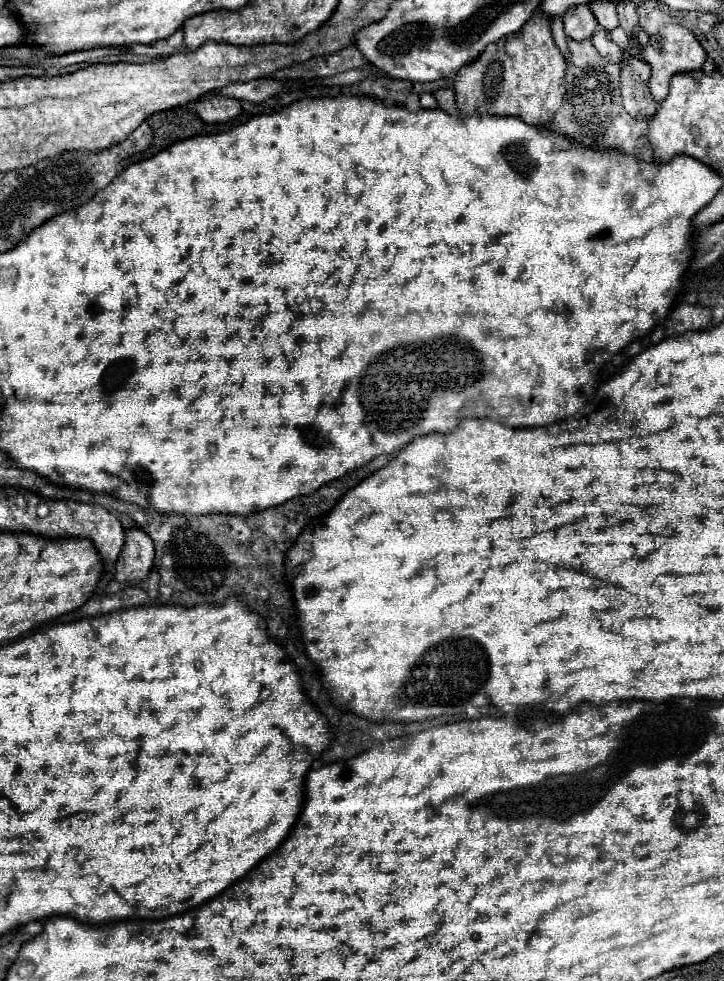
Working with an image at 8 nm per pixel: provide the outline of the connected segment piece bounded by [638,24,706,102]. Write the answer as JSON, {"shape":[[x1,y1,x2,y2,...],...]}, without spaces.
{"shape":[[664,24,658,34,652,36,650,44,642,46,642,50,638,50,640,58,646,60,650,64,650,70,652,70,652,76,650,76,650,92,652,92,652,98,656,102,662,102,666,96,668,96,668,84,670,84,670,78,678,72,694,72,694,70,700,70,704,60,706,60,706,52,704,48,700,46,698,38,694,36,694,32,690,32,688,28,684,28,682,24]]}

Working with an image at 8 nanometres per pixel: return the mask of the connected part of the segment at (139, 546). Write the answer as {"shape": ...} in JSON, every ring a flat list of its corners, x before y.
{"shape":[[128,528,124,548,116,560,116,580,138,584,148,578,154,564,154,544,142,528]]}

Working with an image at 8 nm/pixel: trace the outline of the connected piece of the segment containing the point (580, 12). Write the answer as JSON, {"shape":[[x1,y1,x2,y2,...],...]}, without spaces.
{"shape":[[574,6,574,8,566,10,564,30,566,30,568,38,582,42,586,38,592,38,594,28,596,28,596,18,592,16,588,6]]}

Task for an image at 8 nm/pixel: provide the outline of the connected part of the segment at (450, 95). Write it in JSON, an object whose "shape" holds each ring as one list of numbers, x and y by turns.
{"shape":[[440,88,434,92,436,100,438,100,438,106,448,112,448,114,458,114,458,108,456,108,456,100,454,100,454,92,450,88]]}

